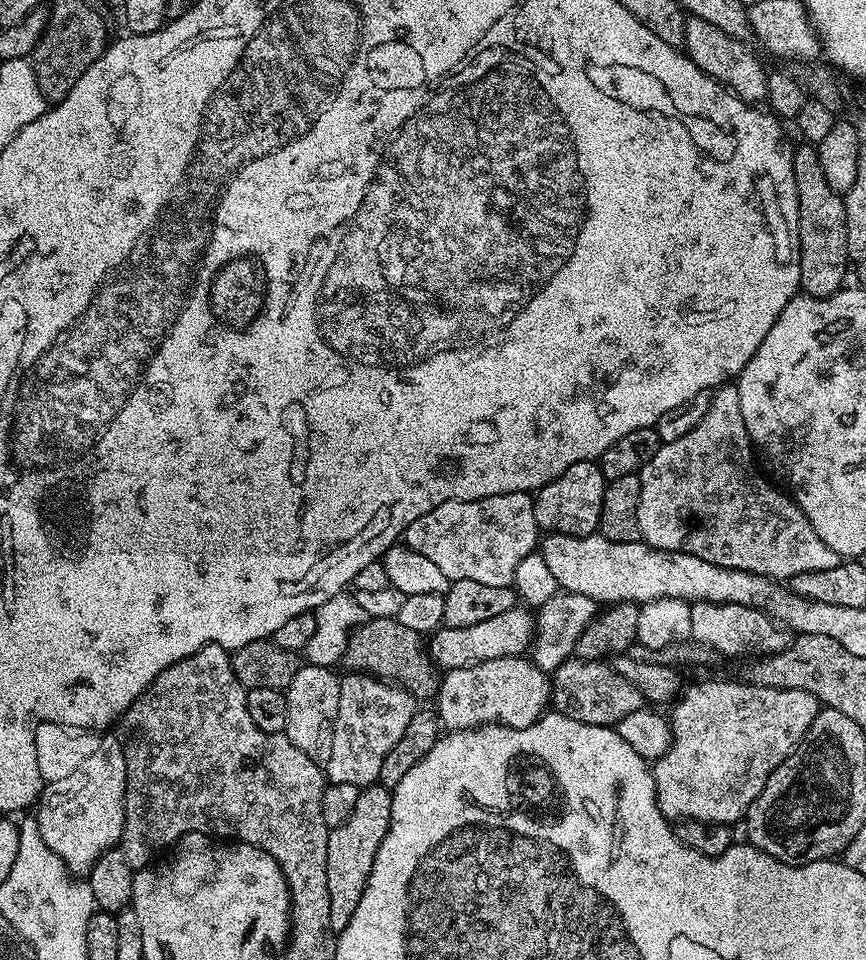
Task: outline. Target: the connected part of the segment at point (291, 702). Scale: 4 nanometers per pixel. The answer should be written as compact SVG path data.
M305 663L294 674L294 682L290 682L286 689L286 726L284 732L310 762L326 766L330 762L330 750L334 750L334 722L338 718L338 694L340 693L341 677L335 676L332 668L323 668L317 664Z

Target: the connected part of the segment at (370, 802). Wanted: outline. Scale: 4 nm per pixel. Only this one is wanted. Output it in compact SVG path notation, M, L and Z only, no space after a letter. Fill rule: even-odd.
M368 786L361 791L358 802L354 802L350 818L328 833L326 890L330 890L330 926L337 934L344 929L346 922L350 922L358 906L358 898L362 898L362 890L366 890L366 882L374 866L374 854L378 854L378 846L382 846L386 830L390 830L391 813L391 791L383 786Z

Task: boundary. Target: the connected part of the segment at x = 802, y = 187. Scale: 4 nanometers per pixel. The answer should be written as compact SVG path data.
M800 142L792 153L794 186L798 190L800 221L800 286L807 295L830 297L845 287L844 275L850 272L850 253L846 242L846 206L841 193L826 182L820 153L813 145Z

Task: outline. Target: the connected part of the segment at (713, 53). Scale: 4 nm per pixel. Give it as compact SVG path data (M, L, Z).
M688 16L685 19L683 47L687 55L692 57L692 61L703 72L708 76L713 76L719 84L723 84L737 98L756 106L768 95L769 73L764 72L763 62L747 48L748 46L745 41L718 30L718 26L710 26L710 22L702 18Z

